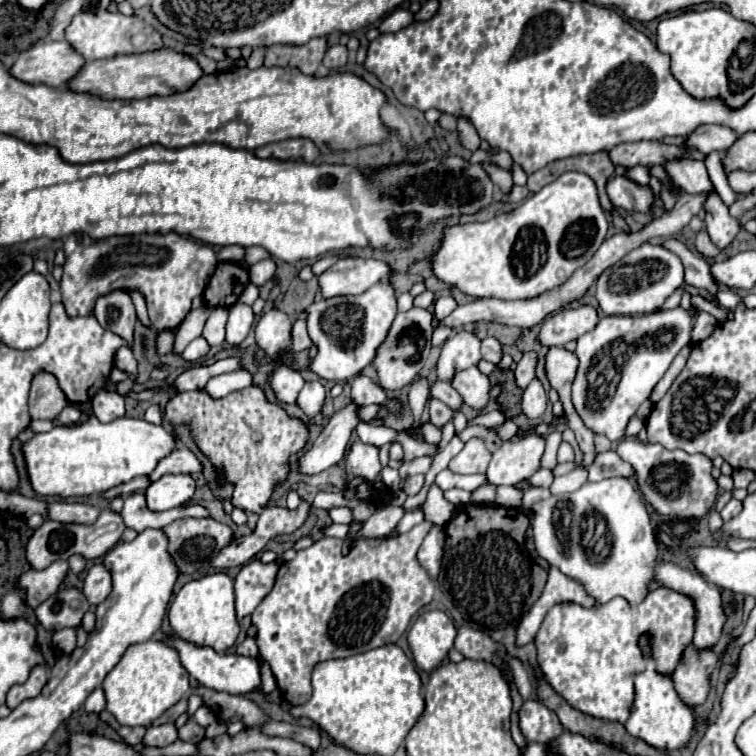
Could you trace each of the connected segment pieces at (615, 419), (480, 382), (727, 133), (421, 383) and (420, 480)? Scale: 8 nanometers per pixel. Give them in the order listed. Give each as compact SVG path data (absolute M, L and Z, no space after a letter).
M693 305L691 311L675 307L649 315L603 317L593 331L577 339L575 355L579 357L579 369L573 381L573 405L593 433L601 433L611 441L619 441L625 435L627 421L649 399L681 347L691 341L697 313L699 309Z
M477 367L461 371L461 375L457 375L457 379L453 379L451 385L459 391L459 395L463 397L463 401L471 409L483 411L489 405L489 399L491 399L491 381Z
M709 125L709 127L699 127L693 135L687 137L689 147L697 147L699 151L711 153L711 151L727 151L735 141L739 139L739 135L723 125Z
M420 378L410 388L408 395L408 406L414 416L414 426L418 427L429 397L429 381L427 378Z
M423 474L410 476L404 481L403 490L406 494L415 495L423 486L424 481L425 476Z

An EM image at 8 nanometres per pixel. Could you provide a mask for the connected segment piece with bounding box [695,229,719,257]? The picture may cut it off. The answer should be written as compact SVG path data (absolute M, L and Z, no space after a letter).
M703 229L701 233L697 233L697 237L695 237L695 247L697 247L697 251L701 253L701 255L705 255L705 257L715 257L719 251L717 251L717 247L713 247L713 243L709 243L709 235L707 235L707 231Z

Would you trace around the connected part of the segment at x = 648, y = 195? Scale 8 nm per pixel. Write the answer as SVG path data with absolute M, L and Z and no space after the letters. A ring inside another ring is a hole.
M619 175L607 183L607 195L615 207L625 211L651 213L651 207L655 203L655 195L649 185L637 185L635 181Z

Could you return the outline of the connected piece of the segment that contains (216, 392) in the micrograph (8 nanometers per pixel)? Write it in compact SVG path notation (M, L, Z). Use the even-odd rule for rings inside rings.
M233 371L233 373L211 377L205 385L205 391L209 397L221 399L233 391L245 389L247 385L251 385L251 373L249 371Z

